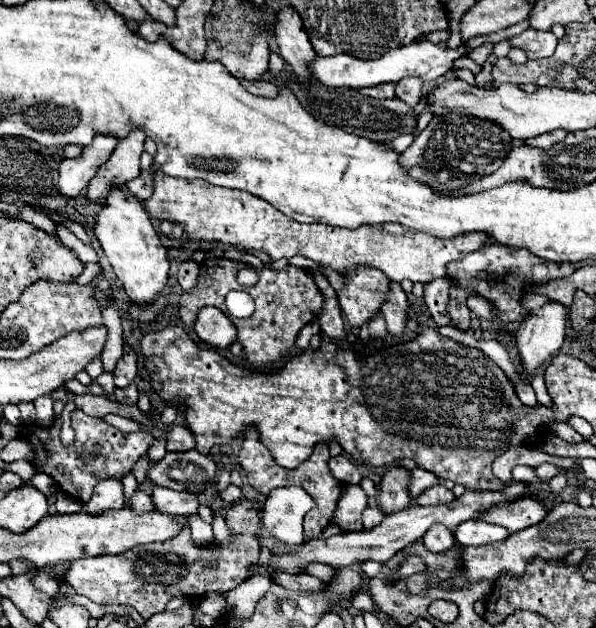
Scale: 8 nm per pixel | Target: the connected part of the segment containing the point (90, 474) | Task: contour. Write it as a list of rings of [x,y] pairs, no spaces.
[[[75,409],[71,411],[71,427],[75,431],[75,441],[71,445],[61,443],[61,417],[55,417],[51,427],[41,425],[27,425],[23,431],[23,437],[29,441],[33,457],[31,465],[35,471],[43,471],[53,477],[53,481],[73,499],[87,503],[93,487],[99,479],[111,477],[111,479],[123,479],[133,465],[147,453],[151,443],[155,441],[149,433],[123,433],[109,423],[105,423],[99,417],[85,415],[83,411]]]

